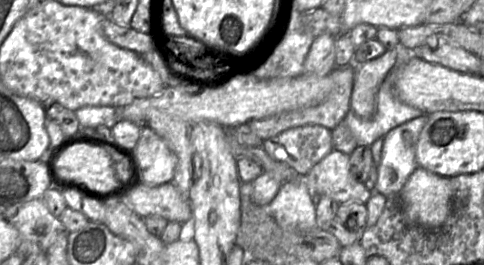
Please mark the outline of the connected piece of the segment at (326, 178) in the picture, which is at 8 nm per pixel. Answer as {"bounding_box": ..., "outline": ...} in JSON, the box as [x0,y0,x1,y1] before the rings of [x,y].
{"bounding_box":[307,149,373,204],"outline":[[[333,149],[320,162],[318,162],[307,174],[308,186],[312,186],[315,192],[321,196],[328,196],[339,204],[346,202],[366,203],[373,190],[366,188],[350,170],[350,155]]]}

